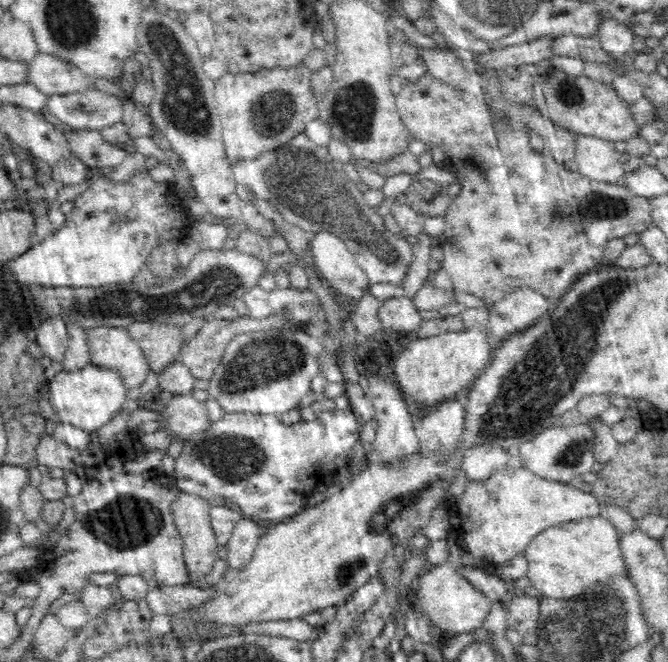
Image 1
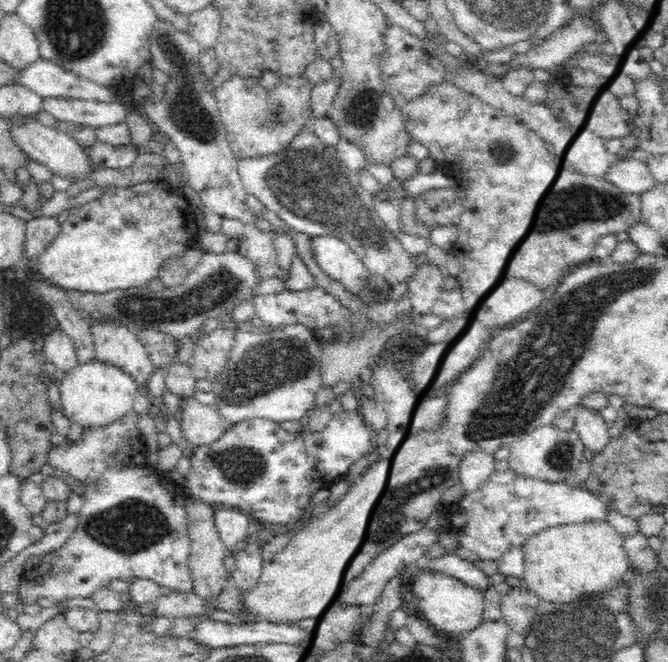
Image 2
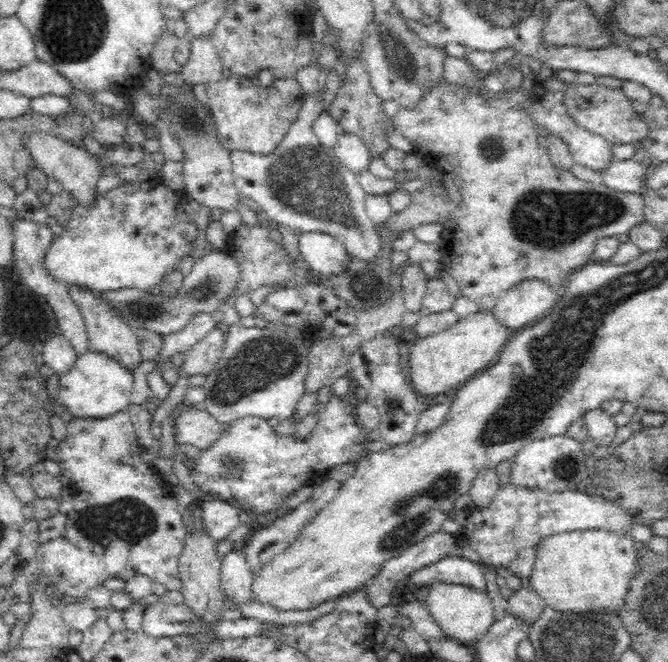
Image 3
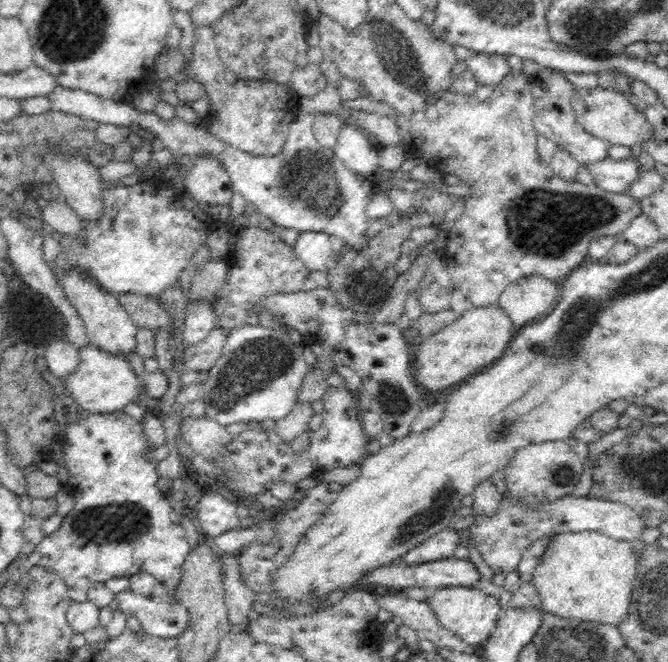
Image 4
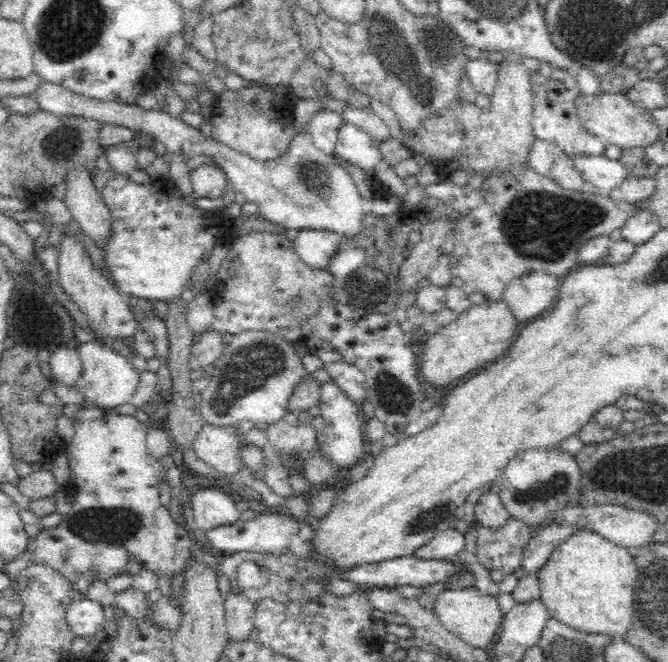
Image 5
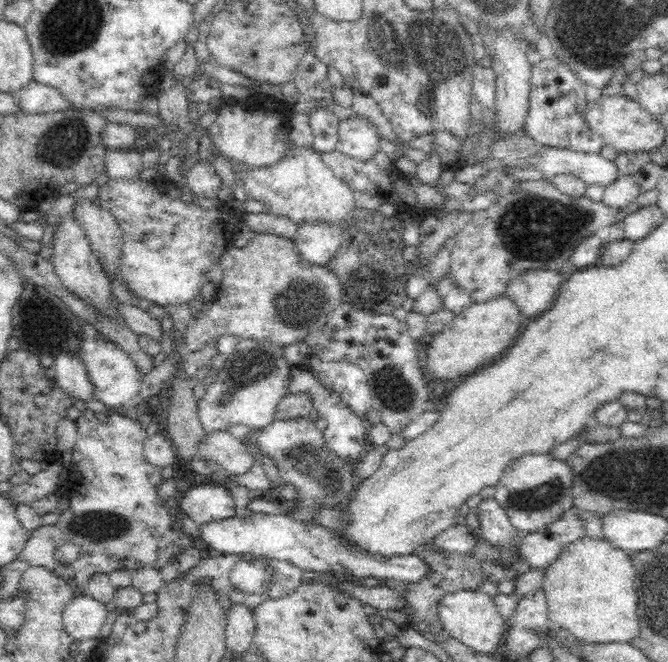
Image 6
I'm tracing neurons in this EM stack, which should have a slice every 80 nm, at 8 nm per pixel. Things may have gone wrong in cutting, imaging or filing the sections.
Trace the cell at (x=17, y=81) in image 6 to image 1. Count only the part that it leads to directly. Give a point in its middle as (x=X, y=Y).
(x=12, y=38)

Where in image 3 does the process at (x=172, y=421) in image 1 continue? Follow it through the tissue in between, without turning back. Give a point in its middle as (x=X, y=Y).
(x=196, y=428)

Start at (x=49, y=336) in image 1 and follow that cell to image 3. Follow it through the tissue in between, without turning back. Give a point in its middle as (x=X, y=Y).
(x=58, y=353)

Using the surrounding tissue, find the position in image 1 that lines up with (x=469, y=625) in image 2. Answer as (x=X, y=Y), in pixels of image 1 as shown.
(x=475, y=628)

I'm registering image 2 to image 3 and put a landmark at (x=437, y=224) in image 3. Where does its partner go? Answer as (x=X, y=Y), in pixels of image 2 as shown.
(x=449, y=230)

